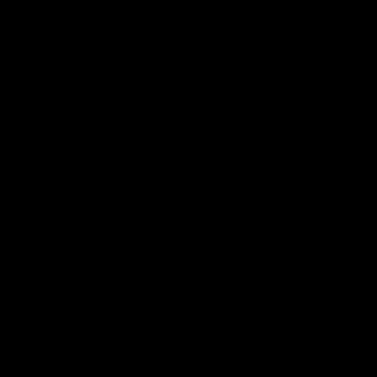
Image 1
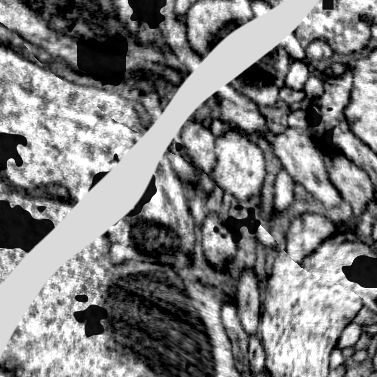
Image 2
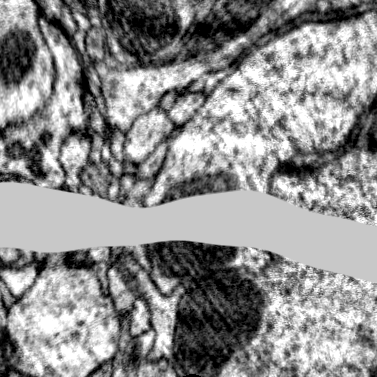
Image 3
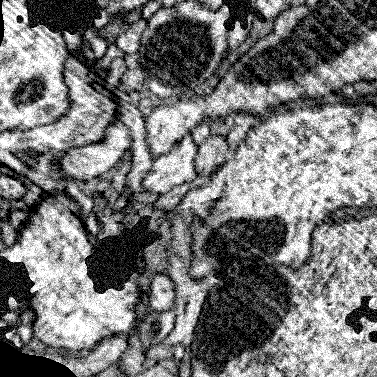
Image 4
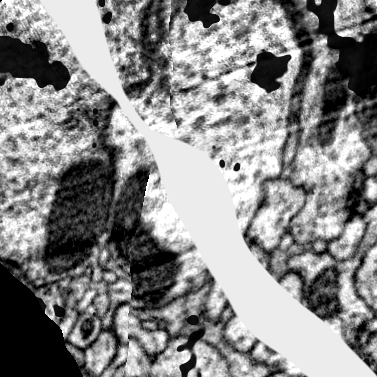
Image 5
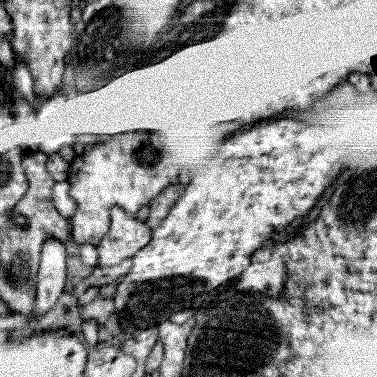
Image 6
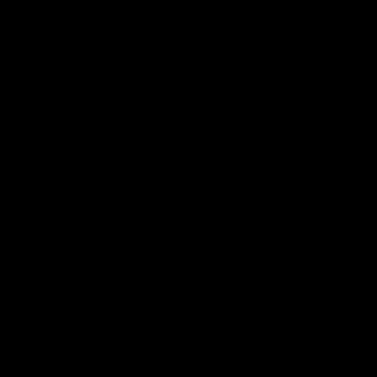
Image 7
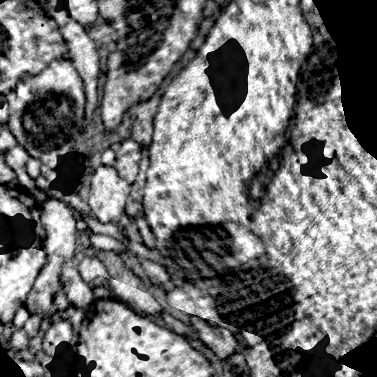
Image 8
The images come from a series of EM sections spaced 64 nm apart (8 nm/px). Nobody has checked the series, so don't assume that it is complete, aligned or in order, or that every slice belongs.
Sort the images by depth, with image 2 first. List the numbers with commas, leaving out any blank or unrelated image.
2, 8, 4, 3, 6, 5

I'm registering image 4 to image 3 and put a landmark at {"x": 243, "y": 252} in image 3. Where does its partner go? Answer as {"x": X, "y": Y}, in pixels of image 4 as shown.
{"x": 287, "y": 249}

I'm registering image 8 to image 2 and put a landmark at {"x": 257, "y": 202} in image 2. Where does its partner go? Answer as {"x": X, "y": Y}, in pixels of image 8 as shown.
{"x": 108, "y": 225}

